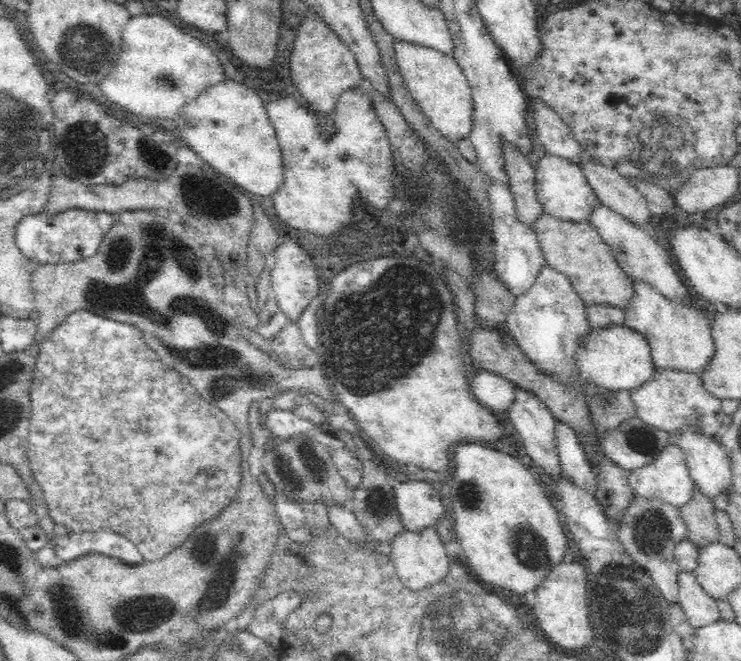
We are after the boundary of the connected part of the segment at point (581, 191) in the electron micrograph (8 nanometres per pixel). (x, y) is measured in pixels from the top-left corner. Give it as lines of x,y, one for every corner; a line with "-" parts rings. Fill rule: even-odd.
554,154
544,156
538,162
538,166
534,168
534,190
536,190
538,202
542,204
546,214
552,214
552,216
556,216
560,220
574,220
574,222
584,220
584,222
588,222
592,210
600,204
596,192
588,184
588,180
582,174
580,166
566,160
566,158
554,156

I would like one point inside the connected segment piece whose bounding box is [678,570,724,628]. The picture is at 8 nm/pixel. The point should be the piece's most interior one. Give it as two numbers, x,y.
700,608

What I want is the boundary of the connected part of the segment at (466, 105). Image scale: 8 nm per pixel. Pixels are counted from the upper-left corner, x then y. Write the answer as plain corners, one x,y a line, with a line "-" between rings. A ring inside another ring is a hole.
396,40
394,46
396,46
396,62
404,76
404,84
412,94
412,98
418,102
420,110
432,122
432,126
440,130
440,134
444,134
448,140
454,142
470,140
472,112
474,112
472,90
456,58
444,54
442,50
420,46
416,42
406,42
406,40

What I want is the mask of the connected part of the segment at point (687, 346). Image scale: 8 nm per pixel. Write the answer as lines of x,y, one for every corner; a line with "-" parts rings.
634,280
632,290
634,294
624,308
624,326
630,326
630,330
636,330
646,338
652,362
662,368
678,368
700,376
702,368
714,354
714,340
710,336
710,324
706,322
704,312
698,312
690,304
668,300
662,292
650,288
646,280

